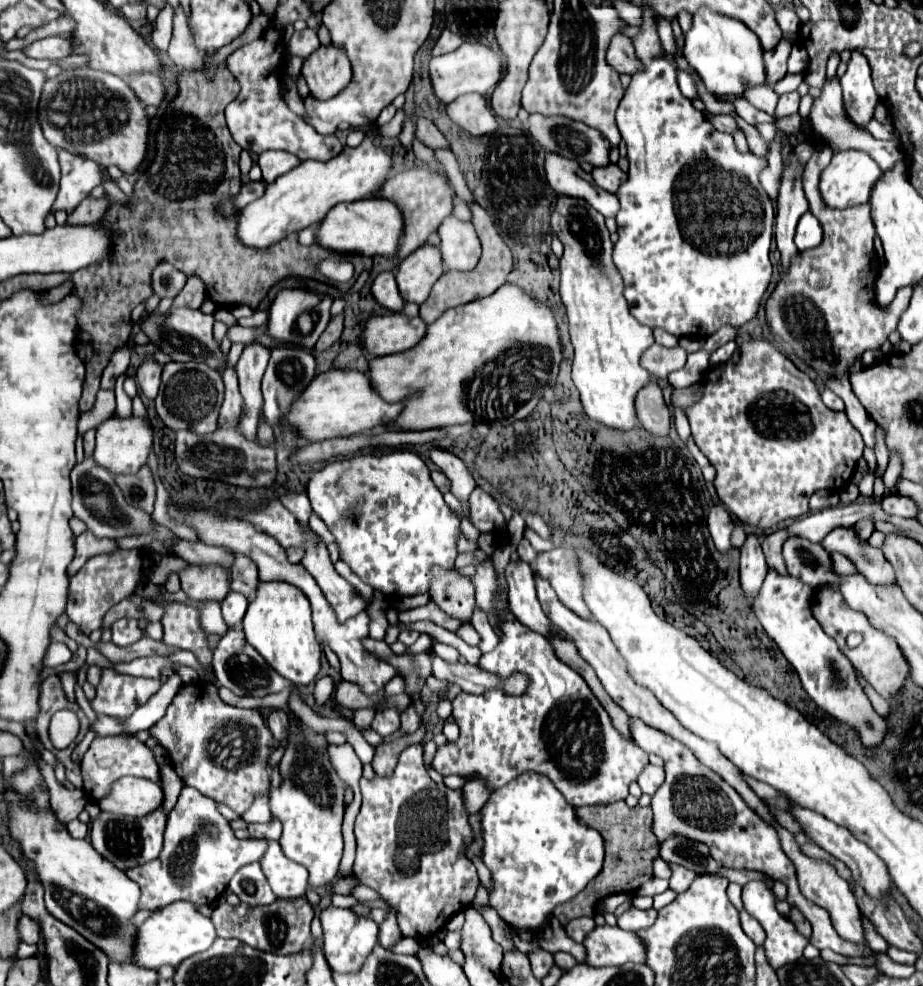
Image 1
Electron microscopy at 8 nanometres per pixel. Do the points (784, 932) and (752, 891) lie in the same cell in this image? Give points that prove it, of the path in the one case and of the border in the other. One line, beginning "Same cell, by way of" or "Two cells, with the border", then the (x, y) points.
Same cell, by way of (774, 931)

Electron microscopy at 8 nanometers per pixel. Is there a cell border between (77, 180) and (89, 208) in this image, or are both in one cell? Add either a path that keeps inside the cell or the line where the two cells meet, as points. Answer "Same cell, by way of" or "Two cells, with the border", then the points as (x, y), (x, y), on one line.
Two cells, with the border (68, 213), (71, 213), (83, 200), (85, 200), (85, 198), (90, 197)

